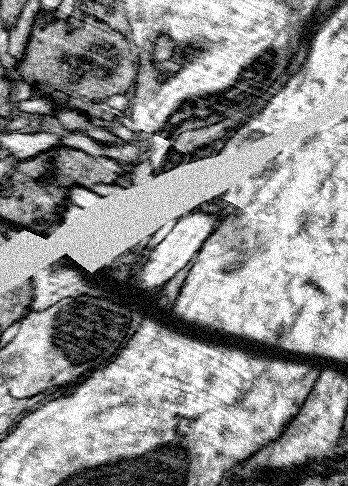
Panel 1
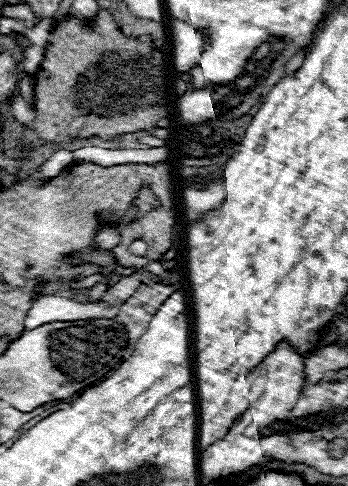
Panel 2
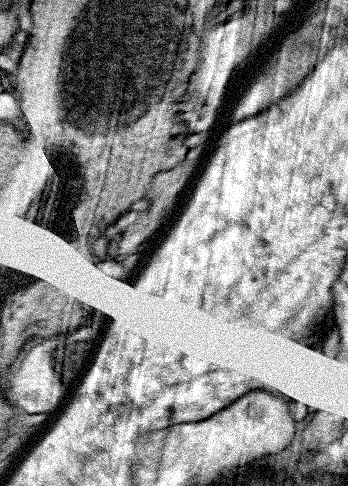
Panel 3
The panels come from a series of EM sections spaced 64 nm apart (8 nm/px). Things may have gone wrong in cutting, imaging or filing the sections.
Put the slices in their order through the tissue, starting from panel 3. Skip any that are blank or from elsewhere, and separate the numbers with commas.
3, 2, 1

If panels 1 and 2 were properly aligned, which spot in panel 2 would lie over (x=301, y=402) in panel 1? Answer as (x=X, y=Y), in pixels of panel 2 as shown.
(x=252, y=369)

